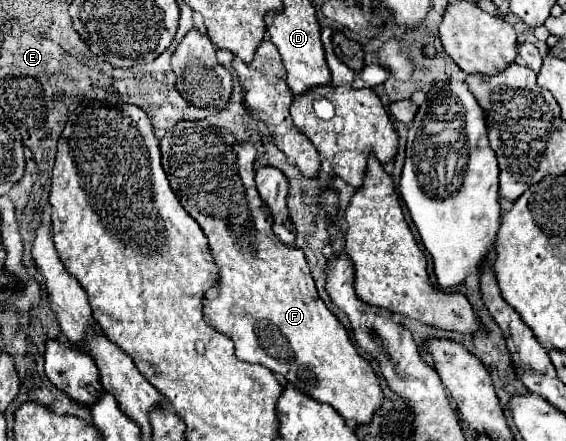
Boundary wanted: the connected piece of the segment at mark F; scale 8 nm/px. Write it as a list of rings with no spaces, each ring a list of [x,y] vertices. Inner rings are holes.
[[[185,120],[185,122],[179,122],[175,124],[163,138],[161,138],[161,160],[163,160],[163,170],[169,178],[169,184],[175,192],[175,196],[179,198],[179,202],[183,204],[183,208],[199,222],[199,226],[203,228],[203,232],[207,234],[207,240],[209,240],[209,246],[211,246],[211,254],[219,266],[219,272],[221,272],[221,278],[219,278],[219,296],[213,298],[213,300],[205,300],[205,320],[209,322],[211,328],[219,330],[221,334],[225,334],[227,338],[233,340],[235,344],[235,356],[239,356],[243,362],[251,362],[251,364],[263,364],[265,368],[269,368],[273,374],[279,374],[283,376],[283,380],[287,380],[289,384],[295,384],[297,390],[301,390],[303,394],[307,394],[309,398],[321,402],[321,404],[329,404],[333,406],[345,420],[353,420],[355,424],[367,424],[371,422],[375,410],[381,406],[383,402],[383,390],[381,390],[381,382],[377,378],[377,374],[373,372],[371,364],[357,352],[357,348],[353,346],[353,342],[349,340],[349,334],[345,330],[345,326],[335,318],[333,312],[329,312],[329,308],[325,306],[325,302],[319,298],[317,294],[317,288],[315,288],[315,282],[313,282],[313,276],[309,272],[309,266],[305,262],[305,256],[303,256],[303,250],[299,248],[293,248],[293,246],[285,246],[281,244],[273,230],[271,230],[271,224],[273,224],[273,216],[269,214],[269,208],[263,204],[263,200],[259,198],[257,194],[257,188],[255,188],[255,180],[253,180],[253,160],[255,160],[255,146],[251,142],[237,142],[235,136],[231,132],[227,132],[225,128],[221,126],[211,126],[207,120]],[[223,182],[233,182],[233,192],[225,192],[225,186]]]

